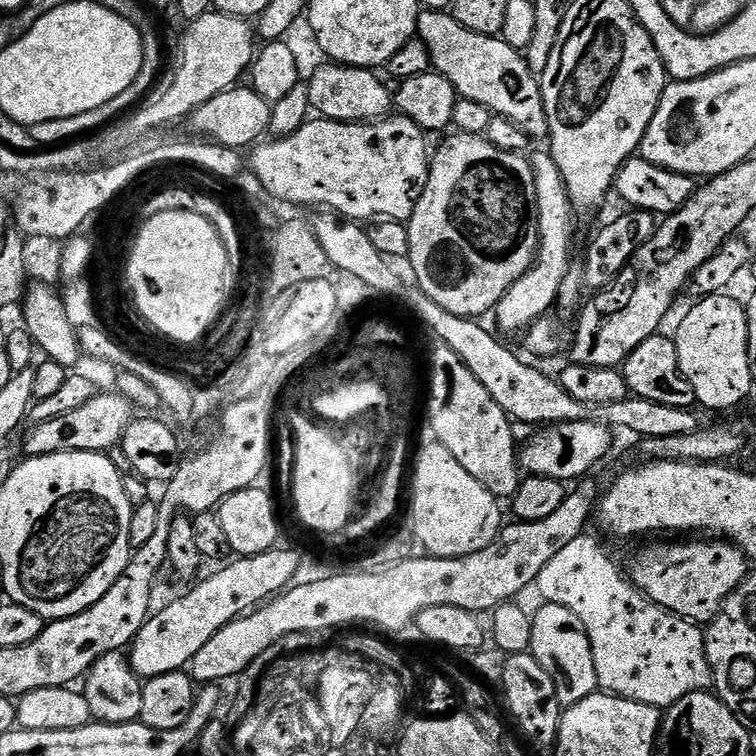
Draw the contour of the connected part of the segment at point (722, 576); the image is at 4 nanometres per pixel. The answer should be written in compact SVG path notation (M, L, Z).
M680 538L677 544L648 544L632 560L630 579L642 595L675 616L683 616L701 626L716 617L724 599L739 586L750 571L750 561L742 549L720 538Z

